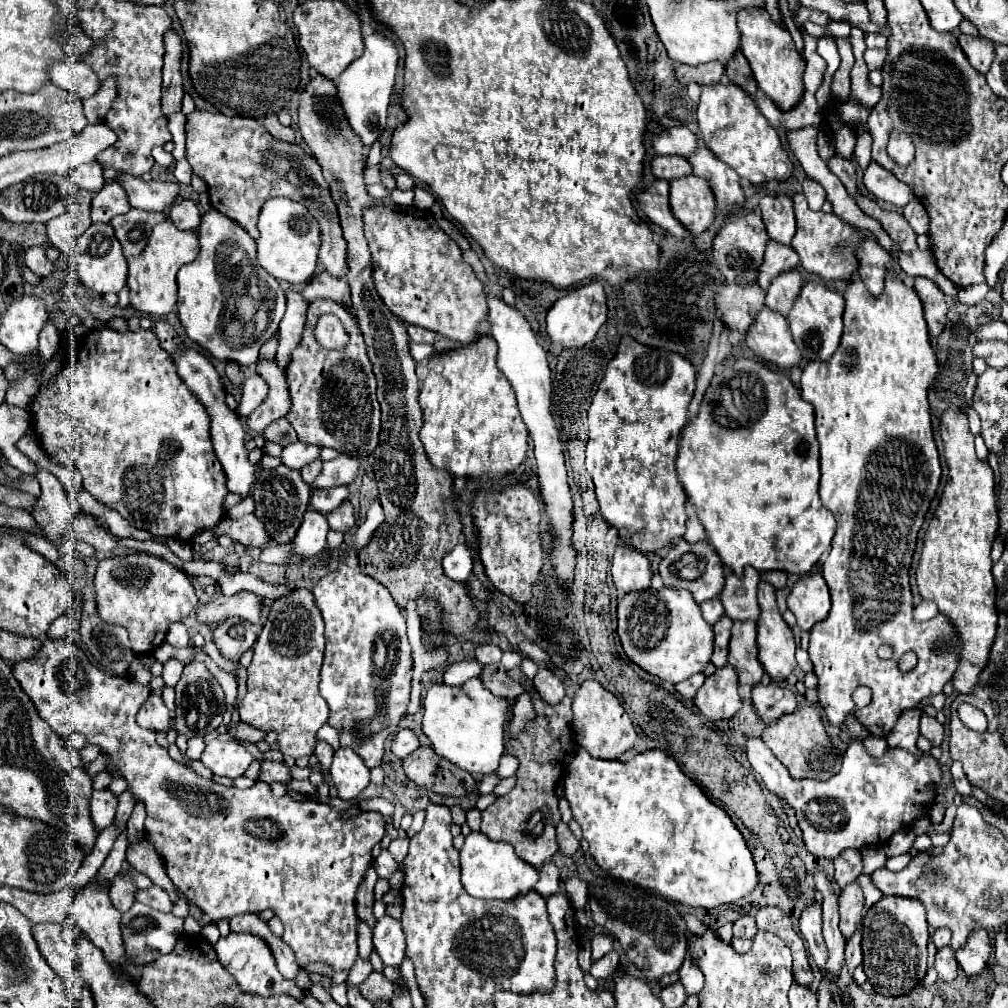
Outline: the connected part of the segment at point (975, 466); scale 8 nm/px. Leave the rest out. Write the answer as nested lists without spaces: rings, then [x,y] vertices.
[[[948,408],[940,416],[940,434],[944,442],[944,458],[948,464],[948,480],[940,496],[940,504],[924,534],[924,546],[916,568],[916,586],[922,600],[938,604],[938,612],[954,624],[962,650],[958,652],[958,668],[952,676],[954,690],[968,694],[978,682],[978,670],[986,666],[986,654],[996,634],[998,612],[994,606],[994,578],[990,550],[998,528],[994,472],[988,462],[978,460],[974,452],[974,436],[968,428],[964,410]]]

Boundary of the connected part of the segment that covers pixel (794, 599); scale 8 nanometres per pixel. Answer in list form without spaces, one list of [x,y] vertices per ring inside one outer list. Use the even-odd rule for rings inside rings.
[[[814,572],[800,578],[790,596],[788,608],[798,620],[798,628],[810,632],[816,622],[822,622],[830,612],[830,594],[822,574]]]

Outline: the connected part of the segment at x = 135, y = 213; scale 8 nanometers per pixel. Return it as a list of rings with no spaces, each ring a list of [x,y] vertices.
[[[132,208],[130,212],[116,216],[110,222],[110,226],[114,228],[116,238],[124,248],[124,256],[130,258],[130,256],[138,256],[144,250],[146,238],[152,234],[152,228],[164,220],[166,214],[162,212],[146,212]]]

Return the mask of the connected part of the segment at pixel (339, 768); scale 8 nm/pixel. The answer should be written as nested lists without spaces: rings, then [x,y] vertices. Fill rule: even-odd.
[[[340,748],[334,752],[334,760],[330,766],[330,778],[342,800],[354,800],[368,784],[370,770],[366,770],[364,762],[350,748]]]

